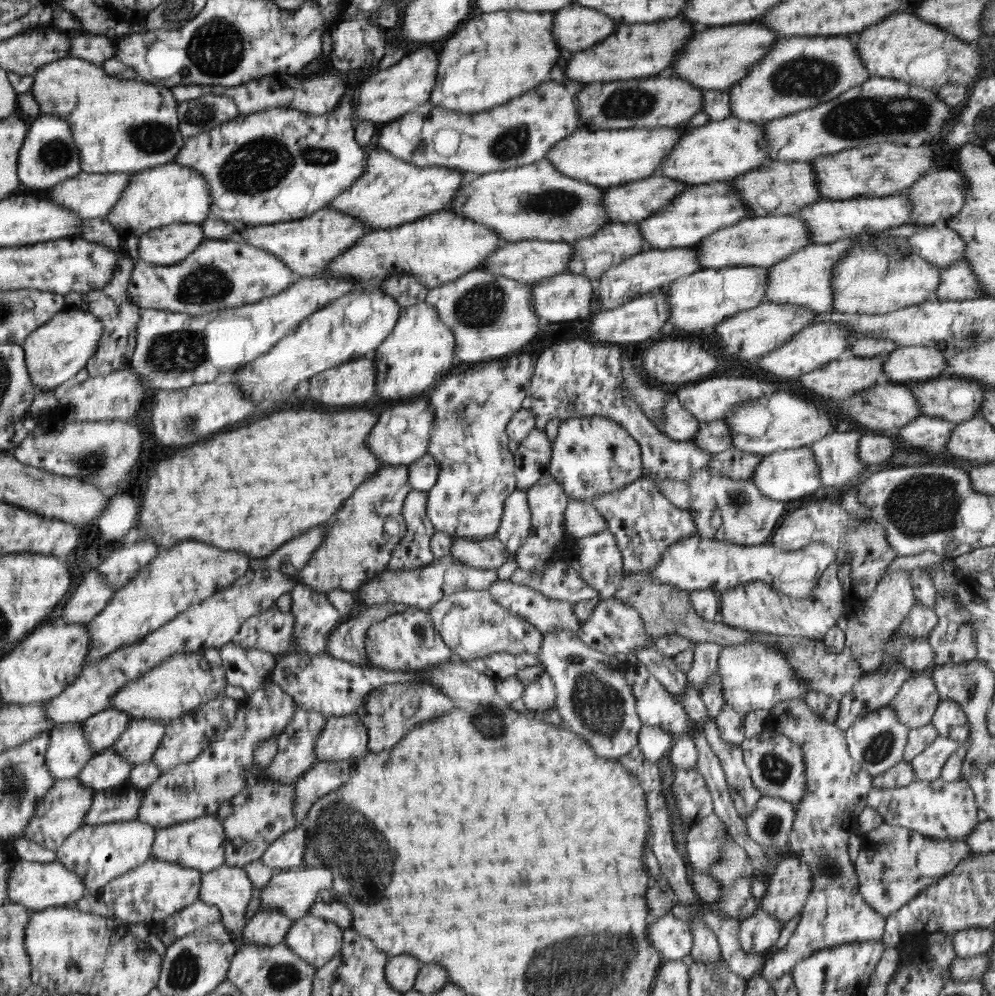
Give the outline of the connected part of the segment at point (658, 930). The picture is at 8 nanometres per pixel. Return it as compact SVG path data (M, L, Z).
M670 912L660 918L651 918L646 940L656 951L660 950L663 961L683 961L691 955L692 938L688 922Z

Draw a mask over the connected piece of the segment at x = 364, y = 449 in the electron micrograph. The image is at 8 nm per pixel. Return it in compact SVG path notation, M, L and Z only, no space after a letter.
M314 407L310 410L284 410L284 412L276 412L268 418L262 418L254 424L242 426L238 430L232 432L218 433L212 440L202 442L200 446L194 444L190 448L184 448L182 452L176 452L172 458L166 458L160 462L160 466L156 466L154 474L148 480L148 488L144 494L144 504L142 510L138 514L138 524L146 530L144 539L152 539L154 544L159 546L159 550L173 547L176 542L183 540L202 540L206 544L218 544L218 548L226 551L244 551L251 559L258 564L264 557L273 554L277 548L284 546L290 539L296 538L298 535L304 534L312 527L324 525L334 517L334 514L341 510L343 504L353 496L353 492L365 483L366 480L372 478L382 468L380 459L366 446L366 438L372 430L372 427L378 422L381 412L374 410L342 410L342 412L324 412L324 416L320 418L322 412L314 412Z

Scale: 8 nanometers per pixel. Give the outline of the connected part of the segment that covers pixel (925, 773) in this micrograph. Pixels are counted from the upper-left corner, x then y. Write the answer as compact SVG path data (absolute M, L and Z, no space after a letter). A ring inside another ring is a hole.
M938 734L928 748L910 761L914 769L915 780L933 781L938 779L948 758L962 745L963 743L956 739L952 740Z

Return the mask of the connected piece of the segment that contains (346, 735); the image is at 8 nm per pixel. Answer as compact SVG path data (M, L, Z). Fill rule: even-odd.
M356 714L328 716L315 751L318 761L343 761L367 752L368 727Z

